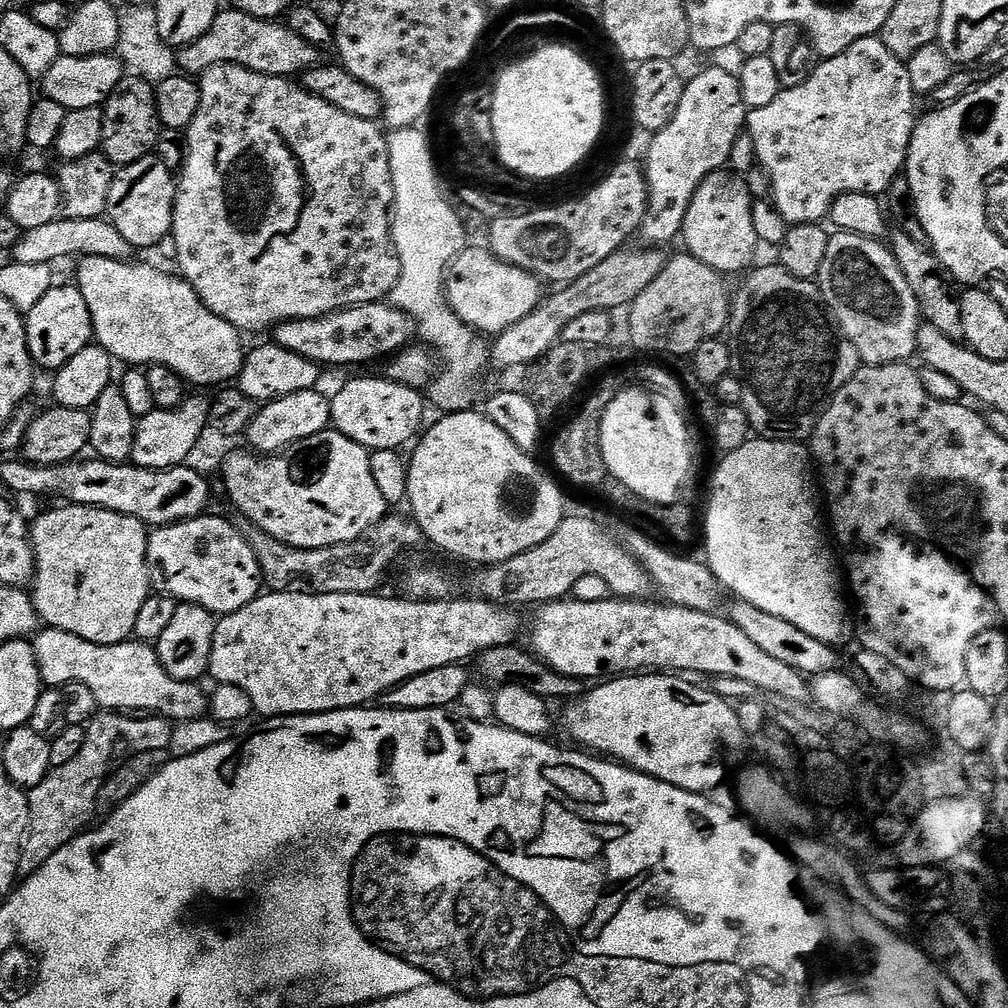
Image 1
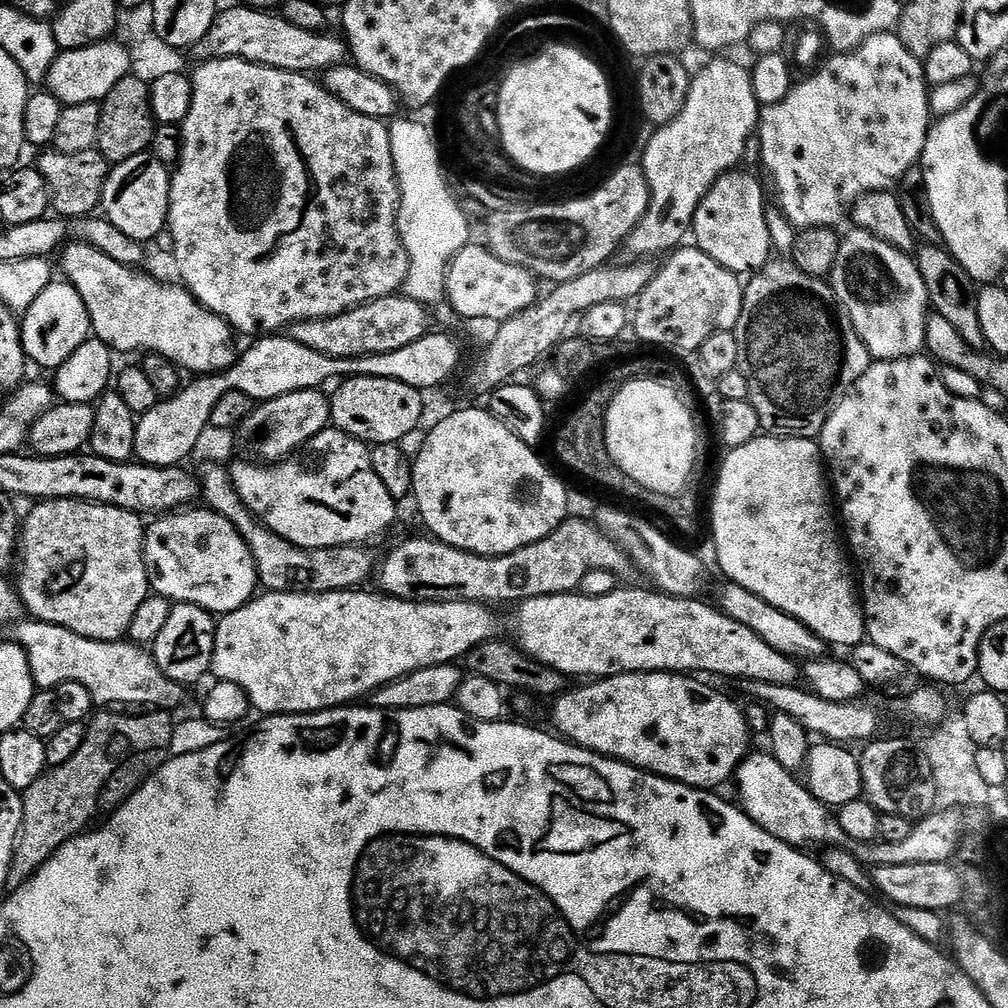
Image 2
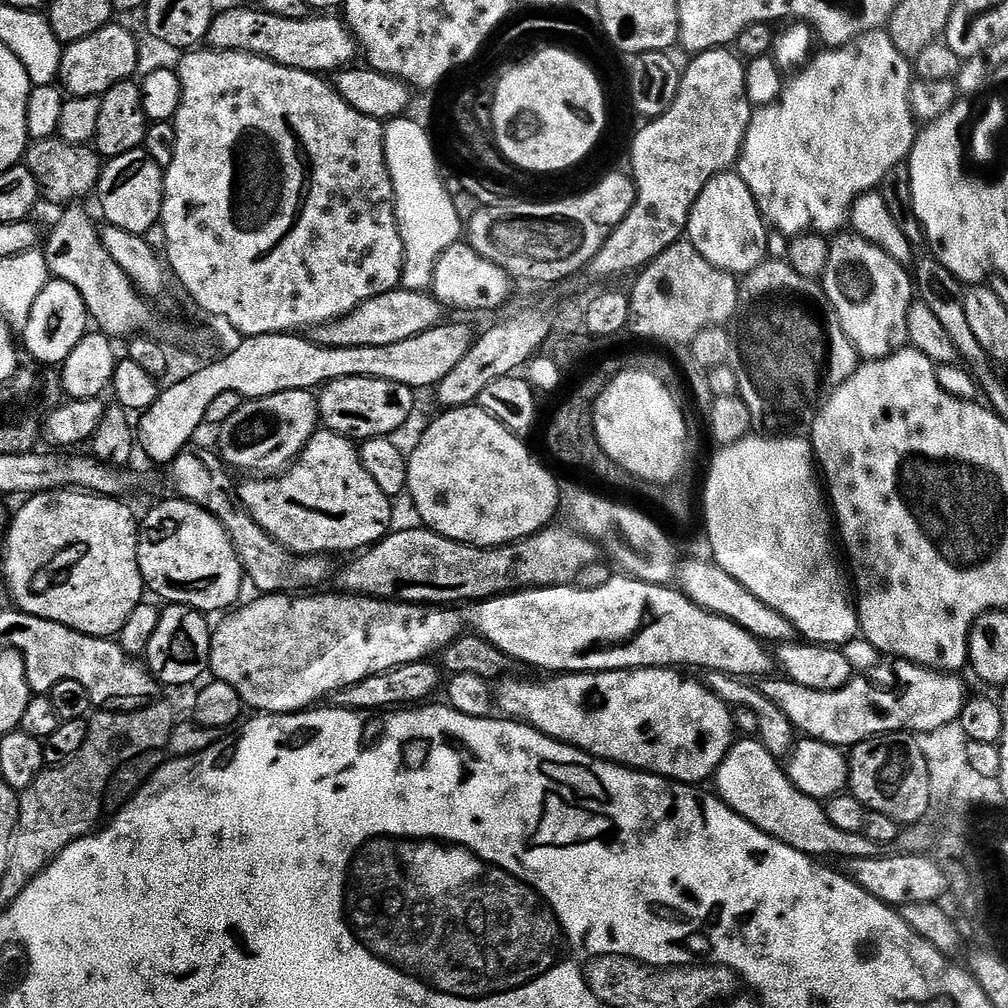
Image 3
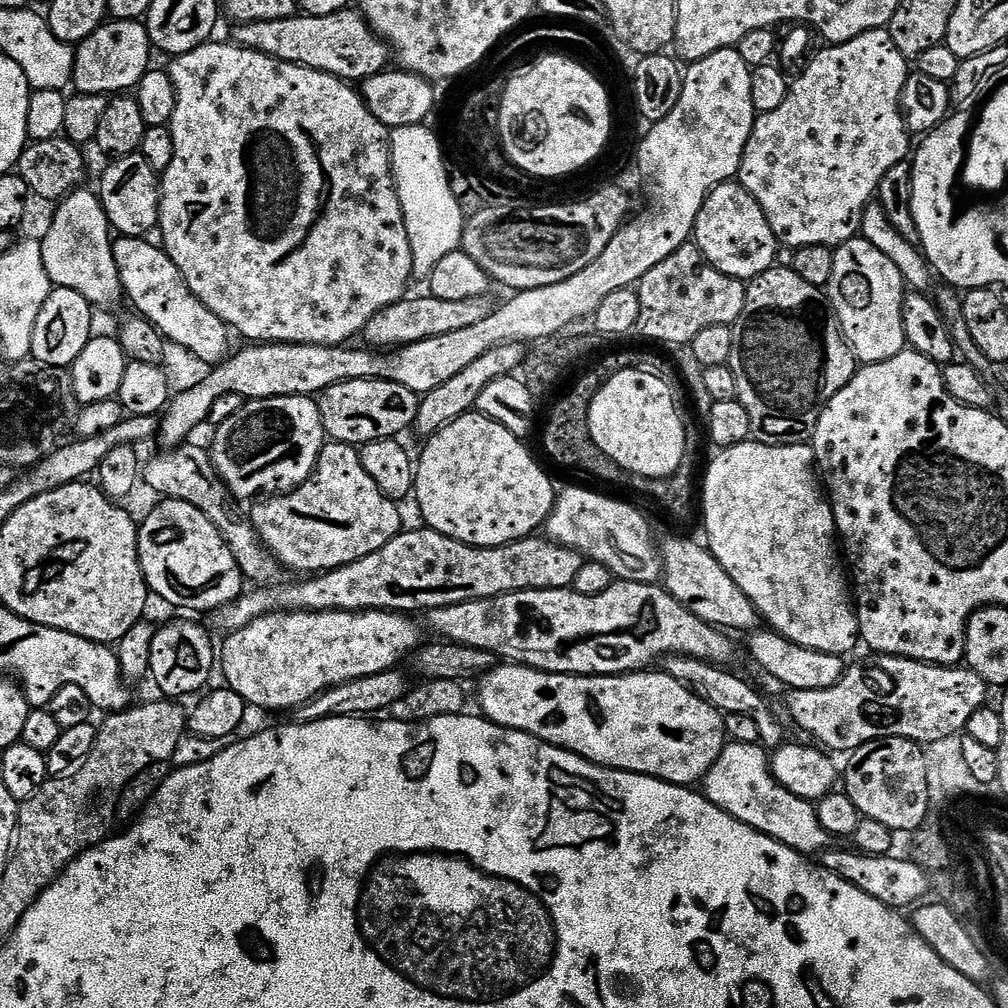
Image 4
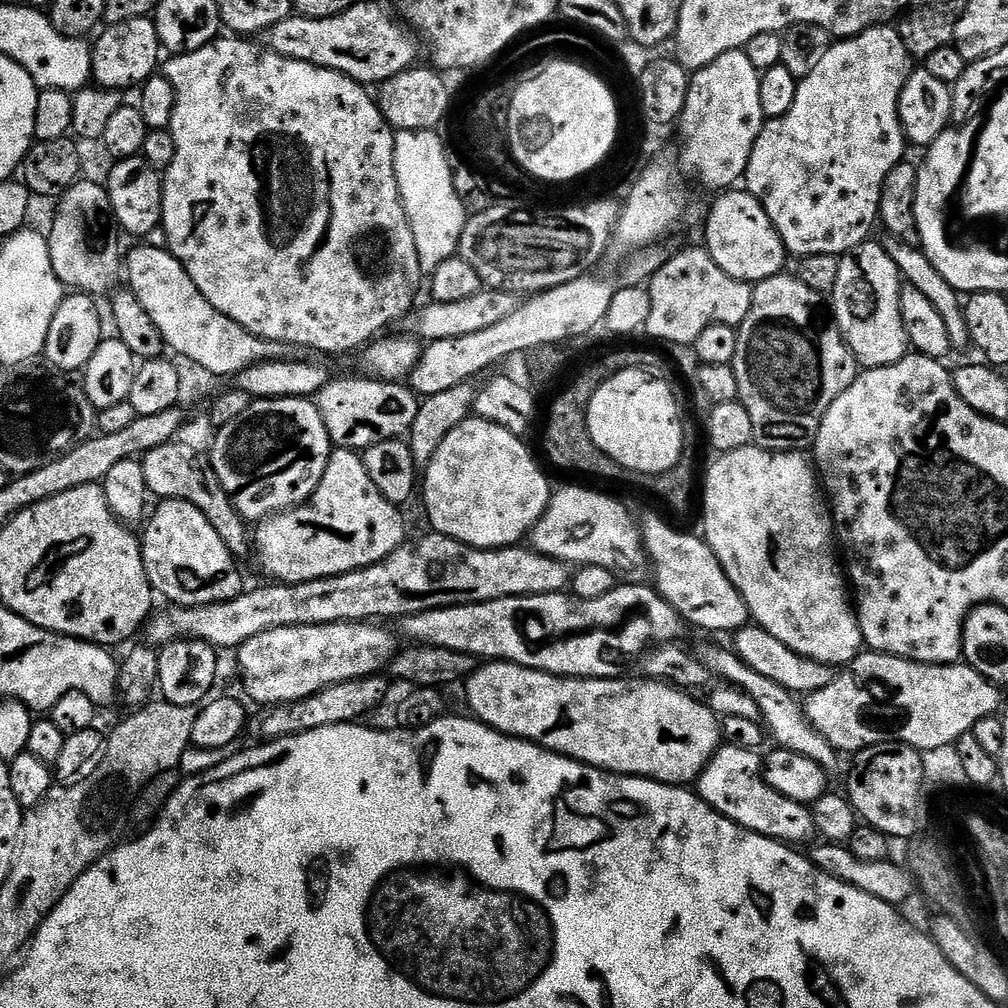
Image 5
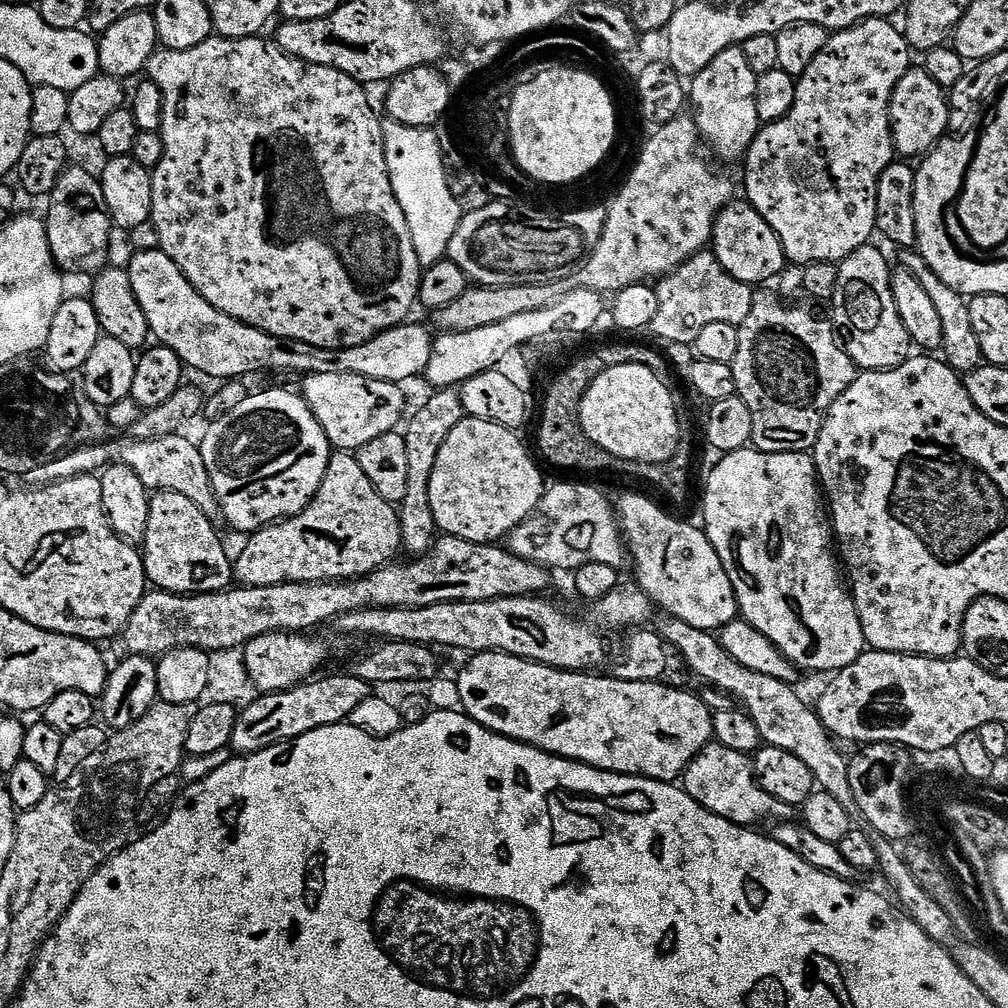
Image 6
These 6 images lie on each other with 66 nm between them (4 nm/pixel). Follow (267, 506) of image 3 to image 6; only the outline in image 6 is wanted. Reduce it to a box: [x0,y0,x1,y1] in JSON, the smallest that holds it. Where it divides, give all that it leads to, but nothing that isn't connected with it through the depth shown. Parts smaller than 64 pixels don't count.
[234,450,402,588]

